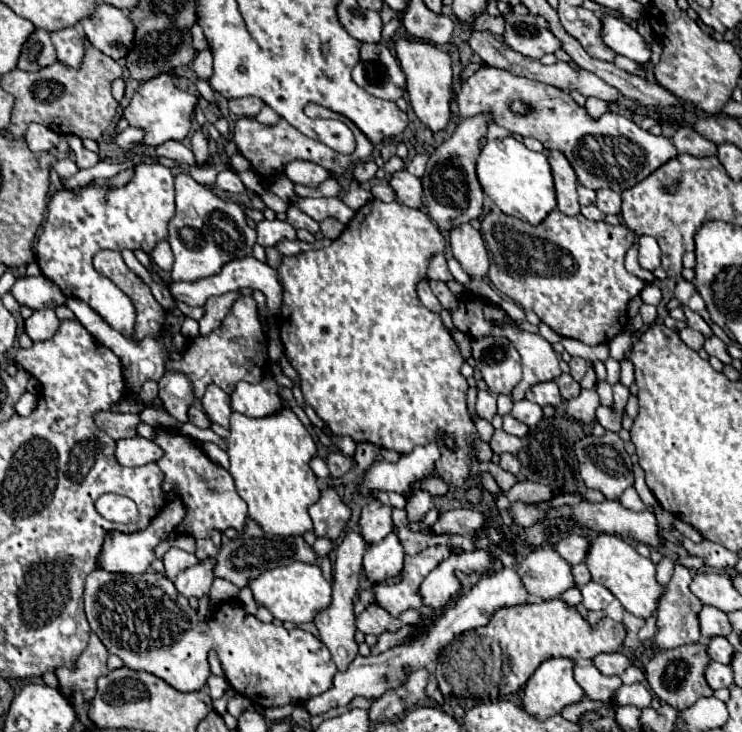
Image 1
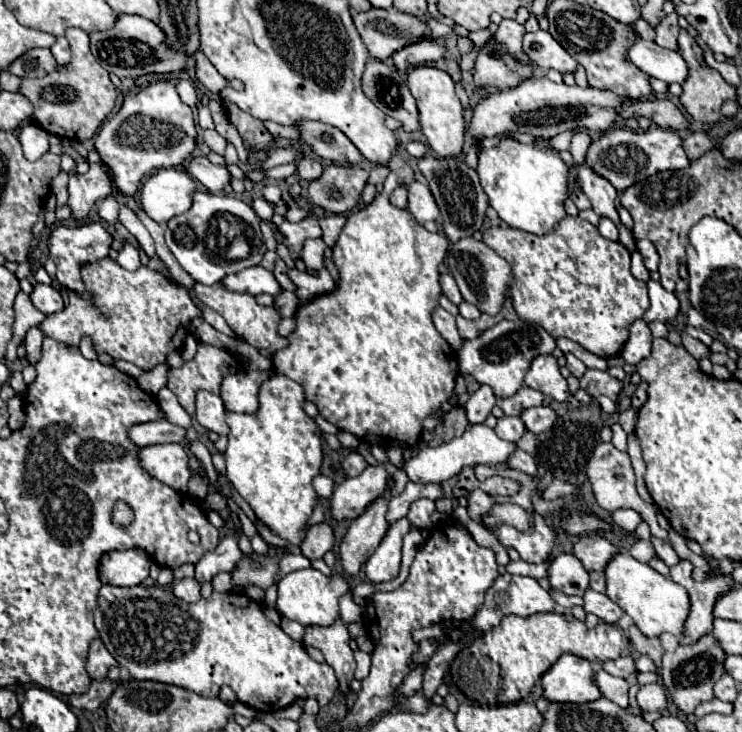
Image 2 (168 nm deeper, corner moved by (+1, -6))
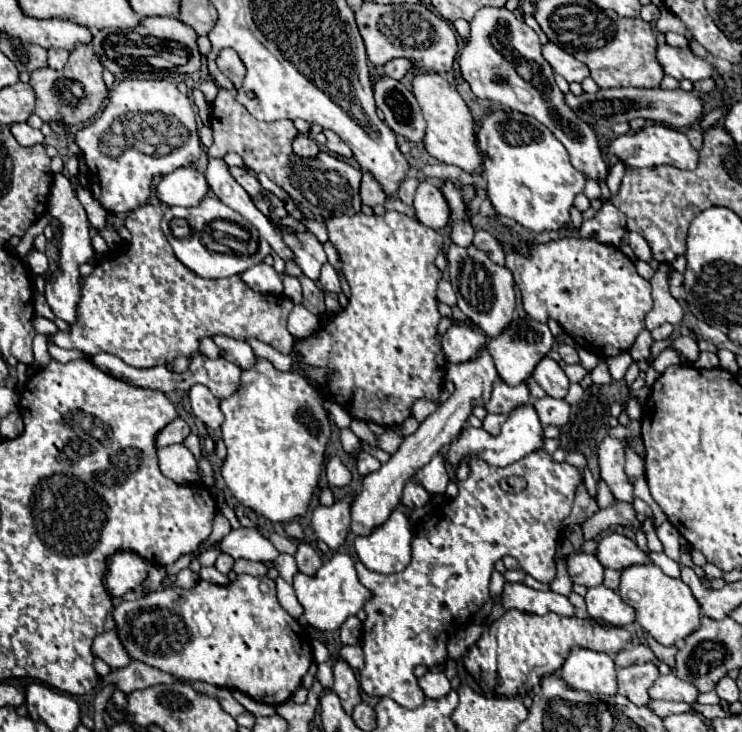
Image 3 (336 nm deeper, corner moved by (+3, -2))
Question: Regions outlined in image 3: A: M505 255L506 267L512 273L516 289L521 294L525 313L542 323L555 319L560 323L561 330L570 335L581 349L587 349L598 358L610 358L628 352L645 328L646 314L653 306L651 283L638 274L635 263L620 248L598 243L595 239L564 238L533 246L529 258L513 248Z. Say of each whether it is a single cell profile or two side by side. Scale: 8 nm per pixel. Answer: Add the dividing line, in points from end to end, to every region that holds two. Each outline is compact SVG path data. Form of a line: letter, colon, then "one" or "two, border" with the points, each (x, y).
A: one

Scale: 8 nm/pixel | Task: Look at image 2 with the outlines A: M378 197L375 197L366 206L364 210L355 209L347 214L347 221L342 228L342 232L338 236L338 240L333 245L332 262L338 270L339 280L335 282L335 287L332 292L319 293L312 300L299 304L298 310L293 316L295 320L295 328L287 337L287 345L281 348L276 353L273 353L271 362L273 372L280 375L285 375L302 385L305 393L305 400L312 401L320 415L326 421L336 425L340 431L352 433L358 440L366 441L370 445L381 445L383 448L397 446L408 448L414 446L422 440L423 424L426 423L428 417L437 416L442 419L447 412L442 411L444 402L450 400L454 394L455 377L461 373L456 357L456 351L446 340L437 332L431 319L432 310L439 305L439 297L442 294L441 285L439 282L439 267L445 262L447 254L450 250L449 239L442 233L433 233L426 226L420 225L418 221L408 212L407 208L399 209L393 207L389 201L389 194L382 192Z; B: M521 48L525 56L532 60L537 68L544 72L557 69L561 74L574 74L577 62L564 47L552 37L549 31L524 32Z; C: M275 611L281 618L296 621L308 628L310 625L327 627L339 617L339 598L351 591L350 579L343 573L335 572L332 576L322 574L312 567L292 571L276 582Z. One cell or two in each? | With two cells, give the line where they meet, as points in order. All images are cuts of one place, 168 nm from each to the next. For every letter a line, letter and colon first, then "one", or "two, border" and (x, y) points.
A: one
B: one
C: one

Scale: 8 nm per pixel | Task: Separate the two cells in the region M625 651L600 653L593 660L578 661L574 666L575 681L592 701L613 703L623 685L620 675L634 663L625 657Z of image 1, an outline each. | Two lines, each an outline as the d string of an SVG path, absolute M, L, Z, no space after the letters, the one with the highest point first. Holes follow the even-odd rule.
M625 651L615 653L600 653L593 658L592 663L597 667L598 671L601 671L604 675L620 676L624 674L624 671L634 663L633 659L630 660L625 657Z
M592 660L578 661L574 666L575 681L592 701L613 703L617 691L623 685L620 676L604 675L597 670Z

